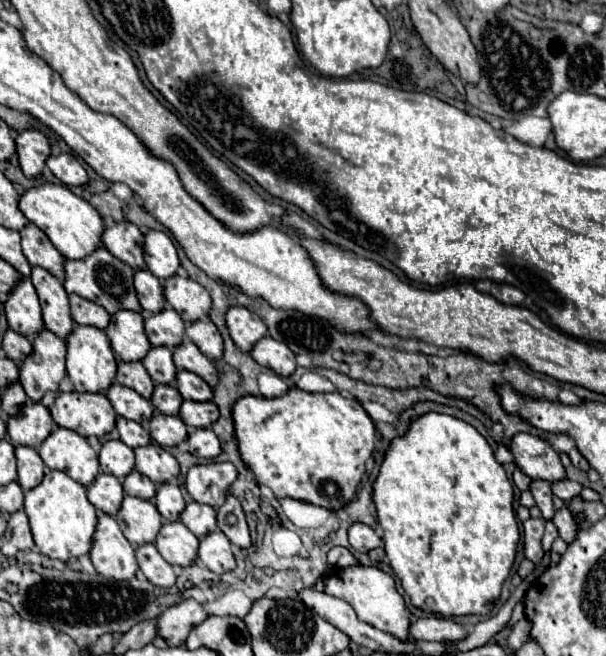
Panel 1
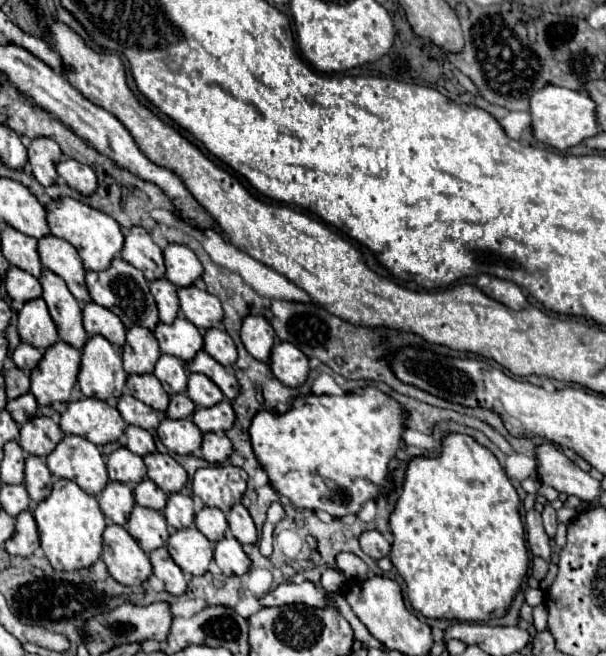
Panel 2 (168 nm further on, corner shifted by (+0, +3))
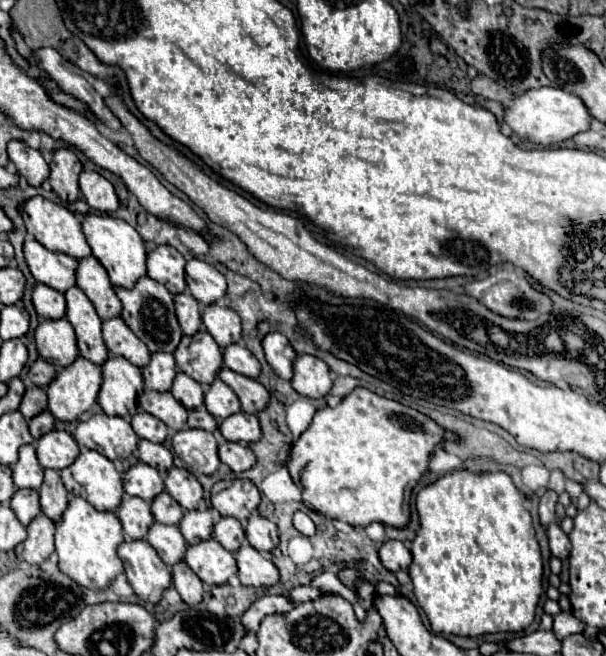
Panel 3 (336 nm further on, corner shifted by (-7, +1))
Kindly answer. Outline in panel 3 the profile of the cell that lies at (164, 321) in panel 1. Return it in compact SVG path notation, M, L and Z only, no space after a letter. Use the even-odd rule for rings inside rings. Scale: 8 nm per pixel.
M200 331L194 337L184 335L174 357L178 369L198 381L202 387L210 387L224 367L222 351L208 331Z

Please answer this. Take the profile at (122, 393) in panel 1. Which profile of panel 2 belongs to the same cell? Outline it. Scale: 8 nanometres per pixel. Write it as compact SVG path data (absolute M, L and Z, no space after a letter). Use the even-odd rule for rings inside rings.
M121 395L117 399L117 411L129 425L137 425L147 431L157 429L161 421L161 415L157 411L151 411L151 407L147 407L143 401L135 399L133 395Z

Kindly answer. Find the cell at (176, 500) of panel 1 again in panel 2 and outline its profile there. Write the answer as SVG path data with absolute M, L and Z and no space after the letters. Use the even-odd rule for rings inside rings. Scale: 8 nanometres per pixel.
M171 493L167 497L167 505L163 509L163 515L167 519L167 523L175 529L183 529L183 527L191 527L193 525L193 501L189 495L183 493Z

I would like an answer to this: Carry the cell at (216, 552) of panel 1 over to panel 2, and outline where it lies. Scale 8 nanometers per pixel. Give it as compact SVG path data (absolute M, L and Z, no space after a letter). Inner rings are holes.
M225 535L221 541L215 543L213 555L215 563L225 575L243 575L251 565L249 557L241 549L241 543L231 535Z

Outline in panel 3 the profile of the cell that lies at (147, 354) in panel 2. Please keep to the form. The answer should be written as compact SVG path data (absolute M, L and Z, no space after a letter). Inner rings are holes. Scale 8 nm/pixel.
M152 353L150 363L142 369L144 377L144 387L154 389L154 391L170 391L170 385L176 377L176 361L172 353Z

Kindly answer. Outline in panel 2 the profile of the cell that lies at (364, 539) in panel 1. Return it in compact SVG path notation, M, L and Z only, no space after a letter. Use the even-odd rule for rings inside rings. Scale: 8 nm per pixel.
M375 529L363 531L359 535L359 543L361 543L361 549L369 557L373 557L375 561L381 559L381 557L385 557L385 555L389 555L389 549L391 549L391 543L379 531L375 531Z

